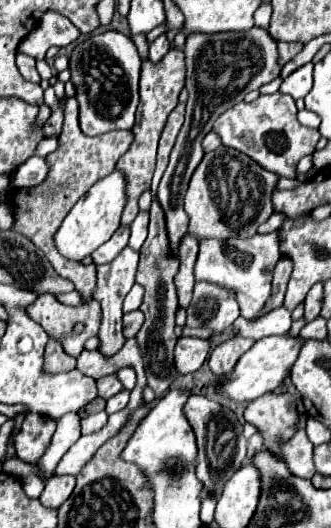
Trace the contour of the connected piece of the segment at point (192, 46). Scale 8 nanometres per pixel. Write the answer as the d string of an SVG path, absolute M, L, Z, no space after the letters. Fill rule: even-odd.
M253 26L251 30L243 30L243 32L221 32L221 34L189 32L185 44L185 60L187 60L185 88L189 92L185 124L177 136L169 166L157 190L157 200L165 212L171 256L177 256L183 236L189 234L187 230L189 216L183 210L183 196L187 192L191 174L195 172L195 168L199 166L205 154L201 140L211 132L213 122L217 120L219 114L239 104L251 90L257 90L263 84L275 80L281 72L277 42L269 36L267 30L259 26Z

